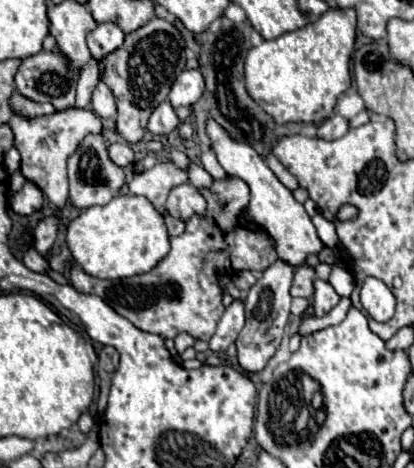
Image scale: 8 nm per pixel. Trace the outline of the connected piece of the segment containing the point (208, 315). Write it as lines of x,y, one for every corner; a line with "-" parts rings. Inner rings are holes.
227,176
223,180
213,180
209,188
199,188
199,194
207,200
205,216
193,214
185,222
185,232
181,236
171,236
169,254
153,270
111,282
87,276
81,268
71,264
69,280
73,288
103,298
139,330
161,338
175,338
177,334
187,332
195,340
209,342
225,312
225,306
221,304
223,290
219,286
219,274
235,274
241,270
263,272
271,264
269,258
275,250
275,240
265,228
247,218
249,188
241,178

